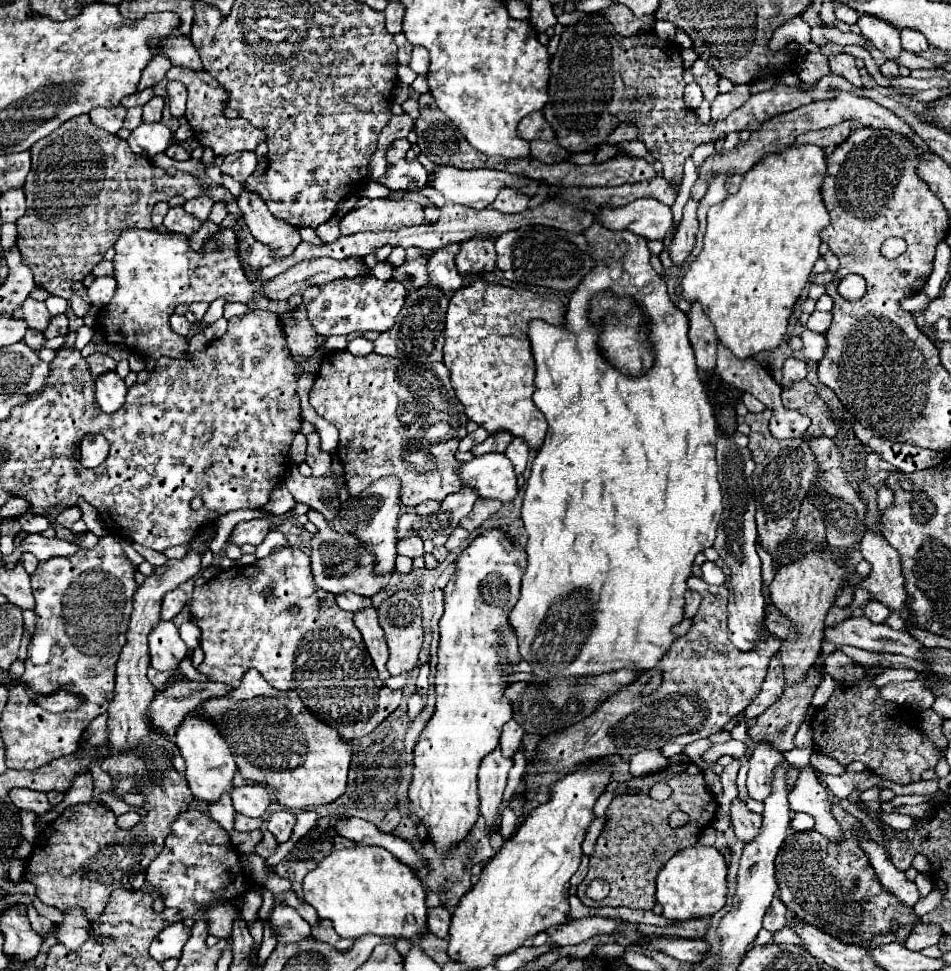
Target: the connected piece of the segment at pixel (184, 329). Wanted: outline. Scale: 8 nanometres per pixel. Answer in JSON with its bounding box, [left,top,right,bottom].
[170,315,190,335]

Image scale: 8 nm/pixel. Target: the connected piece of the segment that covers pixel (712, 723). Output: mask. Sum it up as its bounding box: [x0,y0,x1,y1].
[534,577,782,771]

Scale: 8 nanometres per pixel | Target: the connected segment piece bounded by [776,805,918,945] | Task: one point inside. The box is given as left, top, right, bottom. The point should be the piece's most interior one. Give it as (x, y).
(830, 885)

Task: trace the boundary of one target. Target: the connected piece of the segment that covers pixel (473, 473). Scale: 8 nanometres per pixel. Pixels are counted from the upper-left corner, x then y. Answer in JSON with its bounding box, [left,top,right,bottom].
[456,453,518,501]

